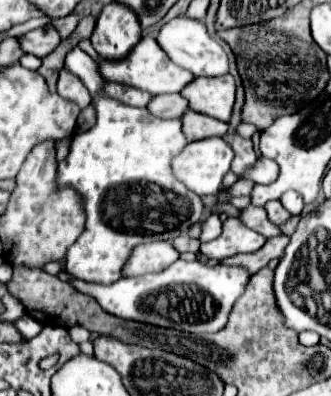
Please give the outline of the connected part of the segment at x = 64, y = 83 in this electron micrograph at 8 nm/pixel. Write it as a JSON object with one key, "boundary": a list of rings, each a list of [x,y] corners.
{"boundary":[[[66,69],[60,71],[60,79],[58,79],[58,93],[64,97],[64,99],[70,99],[74,103],[80,105],[80,109],[84,109],[92,97],[88,93],[88,89],[82,85],[82,81],[78,81],[78,77]]]}

